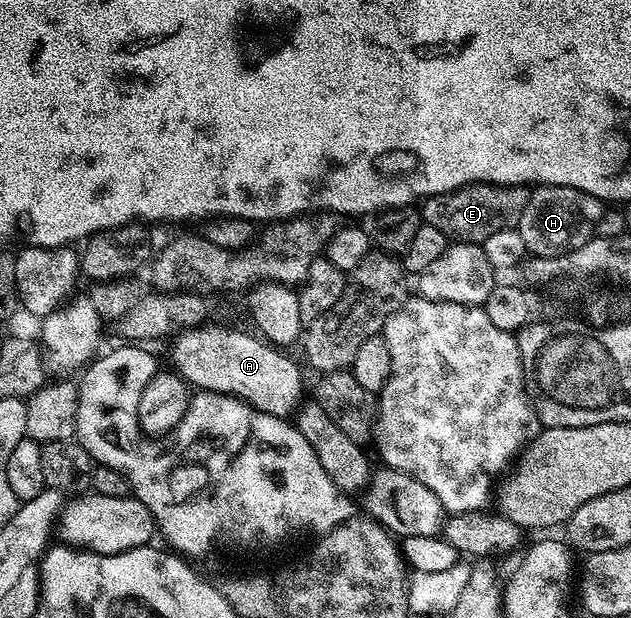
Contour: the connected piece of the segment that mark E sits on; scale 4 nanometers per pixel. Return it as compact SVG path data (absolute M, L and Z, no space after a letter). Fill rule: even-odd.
M465 183L443 195L423 198L421 218L428 225L440 229L447 240L479 245L500 229L517 228L520 217L530 200L531 188L526 185L499 186L492 183Z

